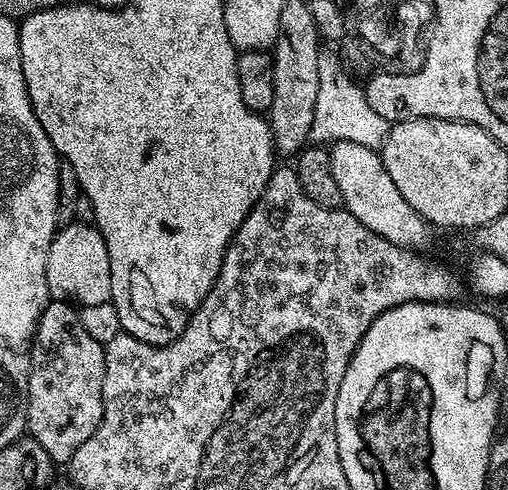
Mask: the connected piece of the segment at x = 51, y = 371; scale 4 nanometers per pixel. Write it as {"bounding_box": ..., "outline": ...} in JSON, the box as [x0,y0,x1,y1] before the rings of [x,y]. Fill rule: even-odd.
{"bounding_box":[27,297,106,464],"outline":[[[56,297],[48,302],[30,340],[28,355],[27,434],[52,458],[53,464],[71,464],[74,453],[90,441],[102,421],[102,381],[106,373],[104,344],[94,341],[82,326],[80,312]]]}

